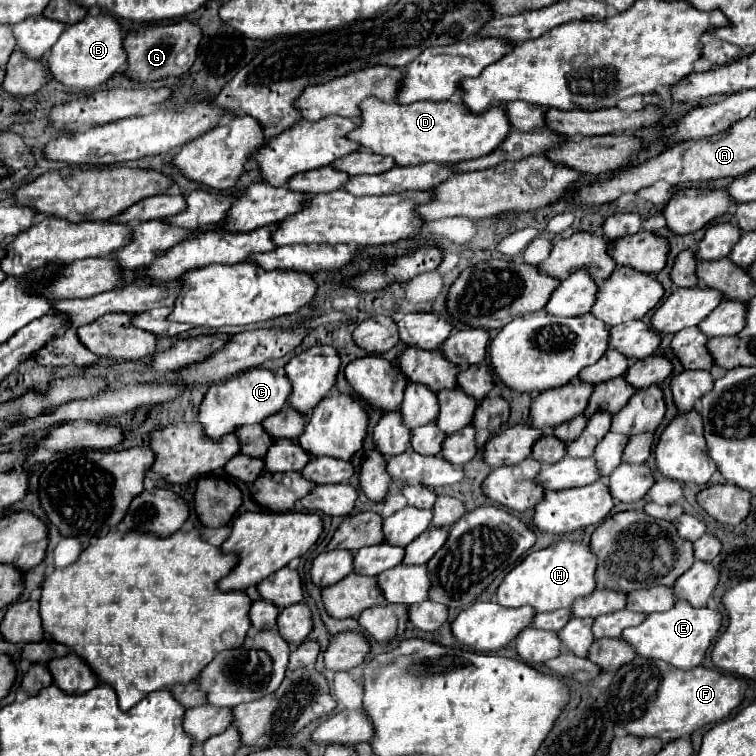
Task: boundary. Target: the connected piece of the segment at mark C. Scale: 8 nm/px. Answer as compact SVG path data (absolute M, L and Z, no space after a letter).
M252 368L244 376L234 376L230 380L212 384L200 404L198 422L204 426L206 436L222 438L224 434L238 430L238 426L264 422L266 416L272 416L278 410L282 410L288 396L290 396L290 380L286 376L278 376L272 370L264 368Z

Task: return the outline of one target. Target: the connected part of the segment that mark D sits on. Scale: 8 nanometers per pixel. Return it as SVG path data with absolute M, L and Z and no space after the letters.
M368 98L360 104L360 124L354 132L346 134L352 142L358 142L362 148L368 148L372 154L378 156L392 156L396 166L414 166L424 162L436 164L456 164L462 160L472 160L490 154L496 146L508 136L510 122L502 108L490 108L486 114L474 114L462 102L412 102L412 104L396 104L396 102L382 102L378 98Z

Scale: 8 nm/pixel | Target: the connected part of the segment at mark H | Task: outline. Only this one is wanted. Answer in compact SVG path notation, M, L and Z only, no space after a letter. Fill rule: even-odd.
M560 540L544 550L528 554L500 584L498 604L506 608L532 606L536 612L552 612L558 608L570 608L580 596L588 596L594 588L594 572L598 560L588 544L578 544L572 540Z

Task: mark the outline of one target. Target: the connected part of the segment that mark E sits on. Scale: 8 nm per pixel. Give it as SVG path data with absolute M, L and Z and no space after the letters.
M682 600L676 602L674 608L666 612L654 612L646 616L646 620L638 626L626 628L622 638L628 640L638 656L644 658L658 658L676 668L692 670L702 664L706 650L710 648L712 640L718 636L722 628L722 614L712 608L694 608Z

